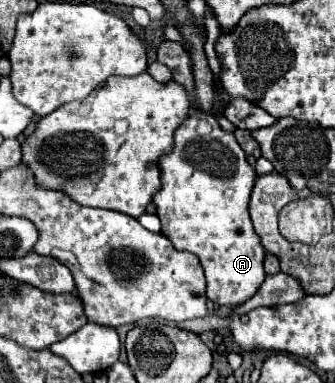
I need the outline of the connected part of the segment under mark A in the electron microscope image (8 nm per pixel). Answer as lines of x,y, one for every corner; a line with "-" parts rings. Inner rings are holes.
193,103
189,117
175,131
175,143
169,153
159,159
161,167
161,189
153,195
157,207
157,217
161,221
161,231
171,239
173,247
179,251
189,251
199,257
201,267
207,277
207,297
215,305
241,305
251,299
261,283
265,281
263,259
265,249
251,225
249,217
249,195
255,183
255,169
247,163
245,151
239,147
231,131
221,129
213,113
201,113

